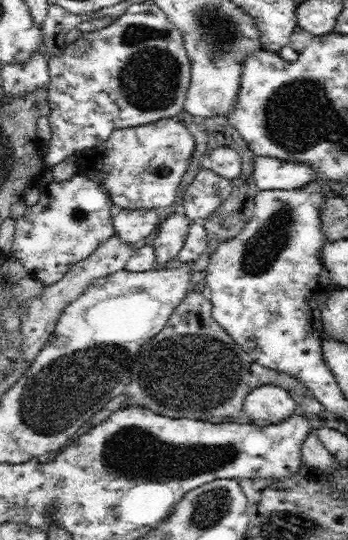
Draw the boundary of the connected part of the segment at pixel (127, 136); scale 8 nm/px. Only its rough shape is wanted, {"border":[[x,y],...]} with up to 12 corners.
{"border":[[162,118],[74,154],[115,211],[170,207],[195,150]]}

